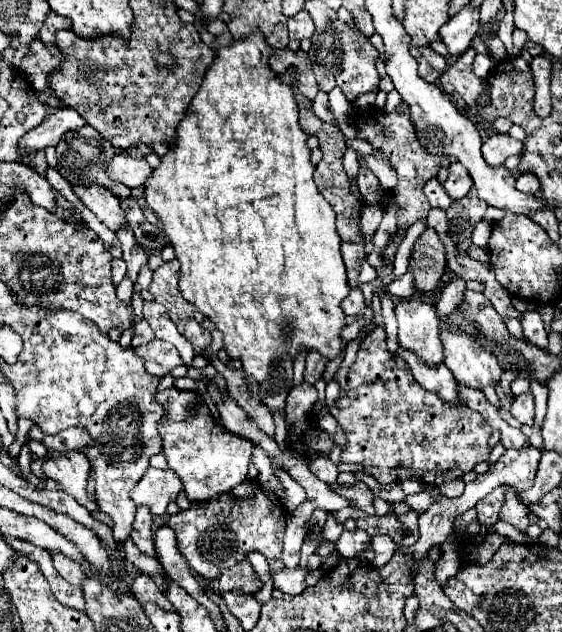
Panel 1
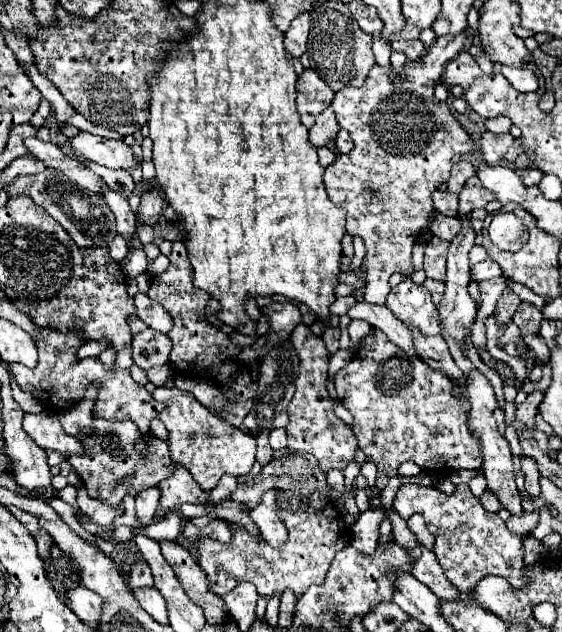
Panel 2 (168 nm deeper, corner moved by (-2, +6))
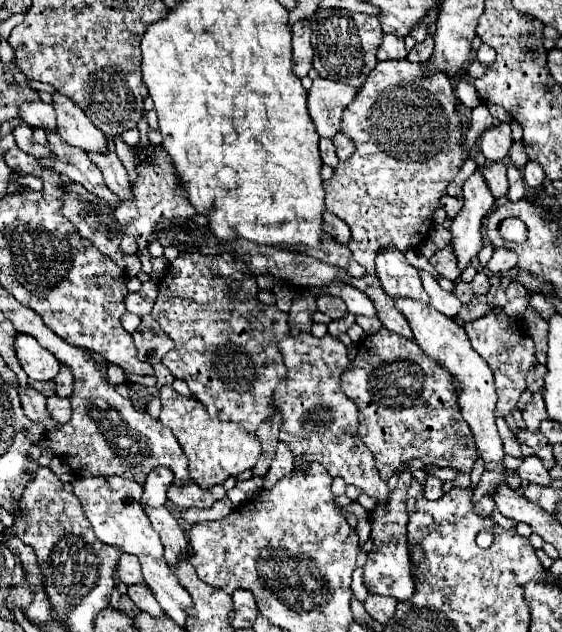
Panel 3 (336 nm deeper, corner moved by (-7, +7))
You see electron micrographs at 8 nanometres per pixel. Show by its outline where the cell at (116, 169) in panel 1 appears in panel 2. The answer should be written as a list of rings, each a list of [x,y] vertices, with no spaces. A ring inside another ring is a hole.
[[[84,131],[72,137],[72,147],[78,153],[82,153],[86,159],[110,169],[134,171],[138,165],[134,151],[120,139],[106,139]]]

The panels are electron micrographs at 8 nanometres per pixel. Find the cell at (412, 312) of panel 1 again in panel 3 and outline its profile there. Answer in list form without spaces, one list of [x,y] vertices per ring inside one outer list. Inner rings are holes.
[[[383,248],[375,256],[375,270],[381,280],[381,288],[393,298],[415,298],[429,302],[427,292],[423,290],[419,270],[413,268],[405,254],[395,248]]]

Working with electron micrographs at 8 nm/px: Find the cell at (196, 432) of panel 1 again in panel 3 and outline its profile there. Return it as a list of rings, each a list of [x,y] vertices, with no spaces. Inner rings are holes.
[[[171,386],[161,388],[161,416],[159,420],[171,428],[175,438],[179,440],[187,460],[189,474],[195,484],[201,488],[211,488],[215,484],[223,484],[229,476],[237,476],[245,470],[251,470],[261,456],[261,442],[255,434],[247,434],[235,422],[223,422],[207,414],[205,406],[191,396],[177,394]]]

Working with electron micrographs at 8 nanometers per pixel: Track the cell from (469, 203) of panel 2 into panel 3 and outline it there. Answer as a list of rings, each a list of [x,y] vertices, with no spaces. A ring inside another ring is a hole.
[[[489,162],[489,164],[485,164],[481,170],[483,170],[483,176],[485,176],[485,180],[487,180],[487,186],[489,186],[491,194],[493,194],[495,198],[501,198],[501,196],[505,194],[505,190],[509,188],[505,164],[503,164],[503,162]]]

